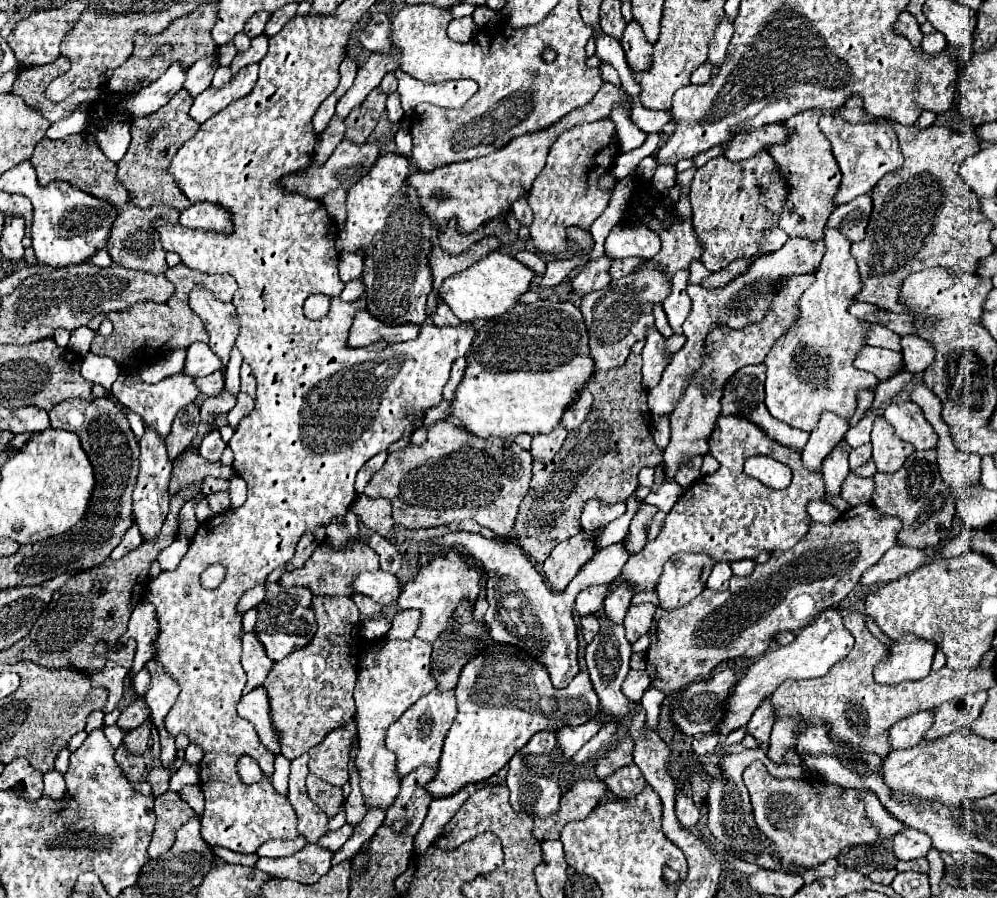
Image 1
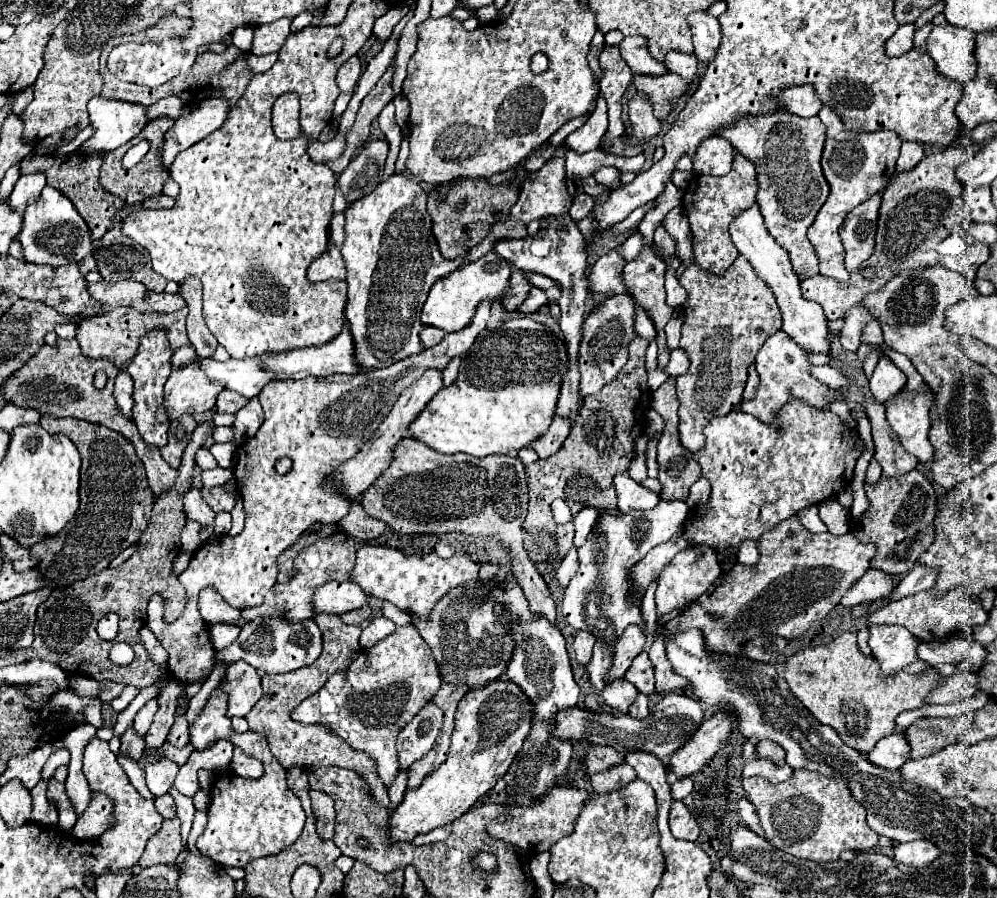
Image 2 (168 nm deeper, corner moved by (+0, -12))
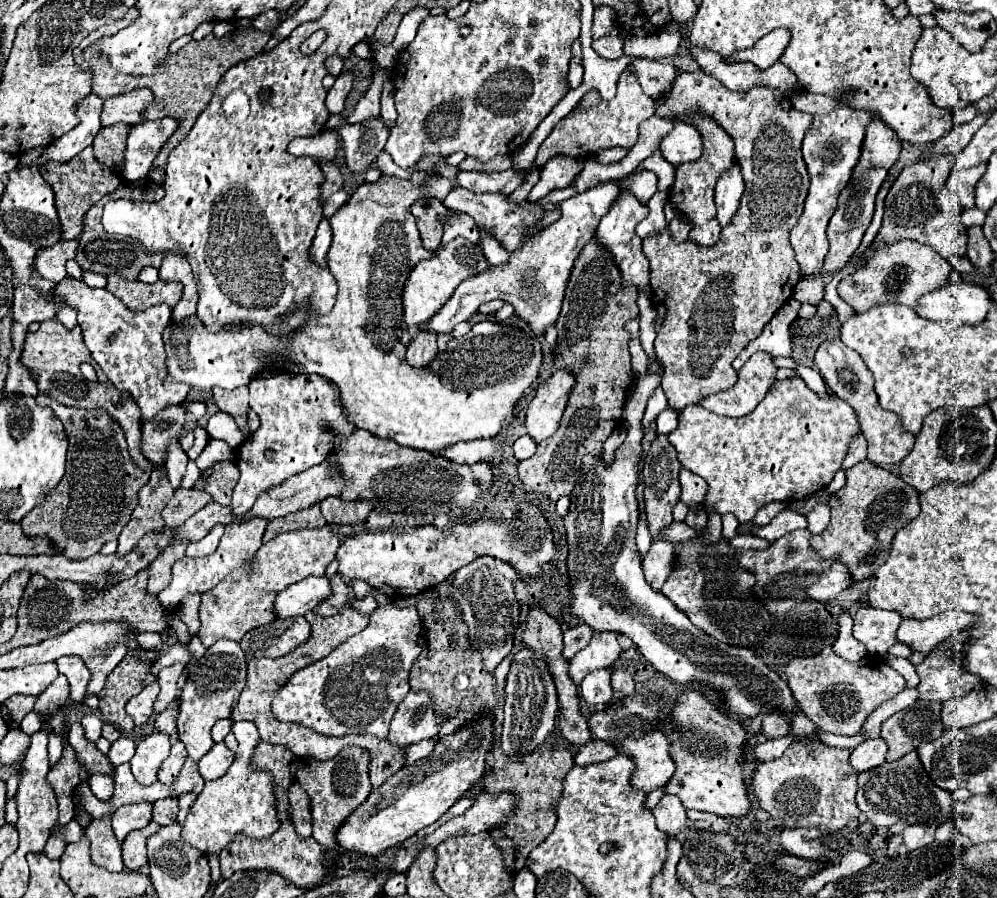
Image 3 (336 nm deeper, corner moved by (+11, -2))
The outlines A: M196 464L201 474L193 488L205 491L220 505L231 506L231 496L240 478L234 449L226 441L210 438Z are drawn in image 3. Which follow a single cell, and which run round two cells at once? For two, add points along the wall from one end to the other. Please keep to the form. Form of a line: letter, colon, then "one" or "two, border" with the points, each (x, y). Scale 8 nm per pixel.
A: two, border (233, 459), (219, 460), (201, 471)

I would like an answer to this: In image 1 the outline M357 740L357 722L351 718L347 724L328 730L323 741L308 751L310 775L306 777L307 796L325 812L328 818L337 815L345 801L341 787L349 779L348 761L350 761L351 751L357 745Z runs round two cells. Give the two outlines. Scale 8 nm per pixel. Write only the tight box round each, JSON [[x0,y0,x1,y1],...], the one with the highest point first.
[[308,718,357,787],[306,774,345,818]]

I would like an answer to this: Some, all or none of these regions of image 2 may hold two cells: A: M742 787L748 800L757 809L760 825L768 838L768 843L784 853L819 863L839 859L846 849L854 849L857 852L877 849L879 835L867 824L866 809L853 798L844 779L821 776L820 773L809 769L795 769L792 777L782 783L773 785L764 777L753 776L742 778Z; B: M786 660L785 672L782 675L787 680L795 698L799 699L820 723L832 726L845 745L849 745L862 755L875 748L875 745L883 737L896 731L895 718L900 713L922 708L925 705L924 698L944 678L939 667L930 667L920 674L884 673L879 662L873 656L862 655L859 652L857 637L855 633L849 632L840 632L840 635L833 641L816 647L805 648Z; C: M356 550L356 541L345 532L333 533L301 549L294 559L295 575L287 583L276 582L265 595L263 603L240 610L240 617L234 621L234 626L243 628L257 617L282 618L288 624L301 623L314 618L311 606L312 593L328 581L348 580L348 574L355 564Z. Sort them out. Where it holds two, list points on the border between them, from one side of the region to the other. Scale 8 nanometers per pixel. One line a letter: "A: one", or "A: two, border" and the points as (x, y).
A: one
B: one
C: one

